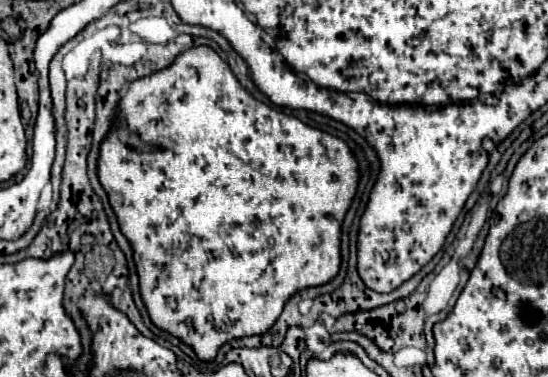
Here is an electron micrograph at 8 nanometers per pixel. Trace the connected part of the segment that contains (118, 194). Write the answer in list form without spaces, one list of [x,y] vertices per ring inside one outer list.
[[[207,45],[189,47],[187,51],[177,55],[177,59],[169,67],[129,83],[121,98],[121,111],[129,131],[141,137],[141,145],[137,149],[125,145],[118,135],[115,135],[115,130],[111,129],[99,147],[97,175],[117,215],[121,233],[127,237],[133,249],[135,271],[139,275],[139,293],[153,325],[179,337],[195,351],[195,355],[201,361],[213,361],[221,345],[233,339],[267,333],[283,313],[285,303],[297,291],[325,285],[333,277],[337,277],[341,269],[341,225],[357,195],[359,185],[359,161],[355,159],[353,151],[345,141],[319,129],[313,129],[301,123],[297,117],[285,115],[283,111],[271,109],[263,101],[255,99],[245,87],[241,87],[231,67]]]

